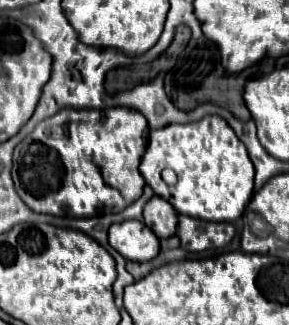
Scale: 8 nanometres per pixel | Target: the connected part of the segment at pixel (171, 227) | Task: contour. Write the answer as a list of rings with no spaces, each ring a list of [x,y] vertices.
[[[153,196],[145,206],[145,224],[157,238],[171,238],[177,232],[177,212],[161,196]]]

